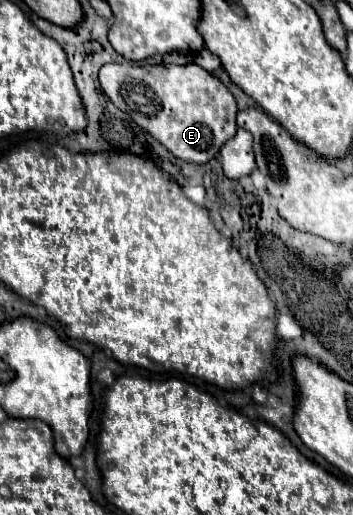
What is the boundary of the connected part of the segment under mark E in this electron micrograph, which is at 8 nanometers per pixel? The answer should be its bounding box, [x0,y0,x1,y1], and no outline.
[99,64,237,162]

